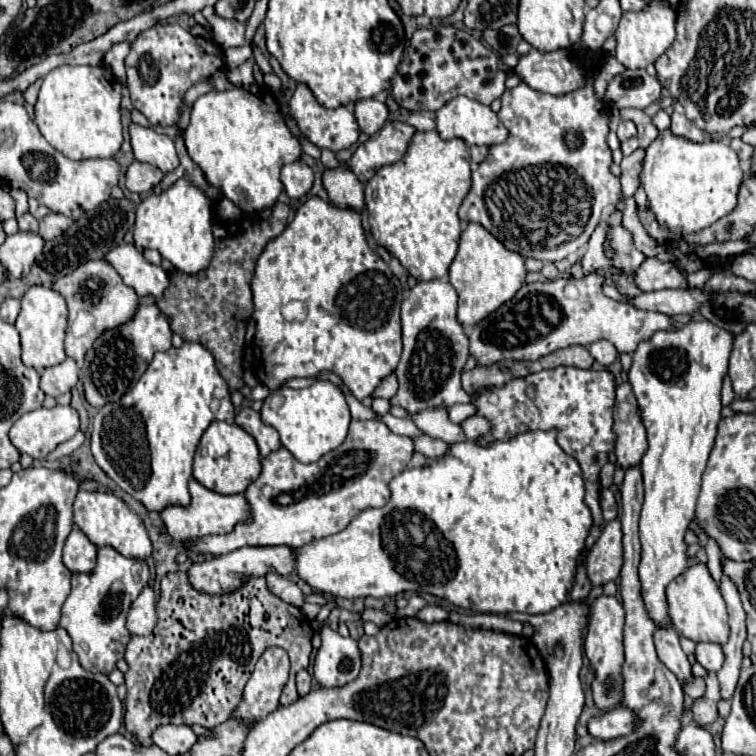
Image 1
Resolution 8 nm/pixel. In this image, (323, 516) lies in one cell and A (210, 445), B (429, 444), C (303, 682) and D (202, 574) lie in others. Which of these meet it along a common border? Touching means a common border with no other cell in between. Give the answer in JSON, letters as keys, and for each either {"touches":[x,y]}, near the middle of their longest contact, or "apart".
{"A":{"touches":[256,478]},"B":{"touches":[413,444]},"C":"apart","D":{"touches":[254,546]}}

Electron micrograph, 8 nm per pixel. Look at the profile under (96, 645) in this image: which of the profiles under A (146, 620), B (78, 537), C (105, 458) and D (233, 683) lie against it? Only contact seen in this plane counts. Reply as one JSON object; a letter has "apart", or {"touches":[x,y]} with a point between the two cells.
{"A":{"touches":[129,609]},"B":{"touches":[91,569]},"C":"apart","D":{"touches":[126,646]}}

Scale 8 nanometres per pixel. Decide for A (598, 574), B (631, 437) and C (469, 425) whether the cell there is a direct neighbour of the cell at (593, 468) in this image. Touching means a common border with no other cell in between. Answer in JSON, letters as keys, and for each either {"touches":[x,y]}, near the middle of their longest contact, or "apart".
{"A":{"touches":[598,536]},"B":{"touches":[612,419]},"C":{"touches":[487,420]}}

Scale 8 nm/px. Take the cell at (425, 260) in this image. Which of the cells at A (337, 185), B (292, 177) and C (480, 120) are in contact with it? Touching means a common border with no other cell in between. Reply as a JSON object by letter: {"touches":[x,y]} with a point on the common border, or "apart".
{"A":{"touches":[364,196]},"B":"apart","C":{"touches":[452,138]}}

